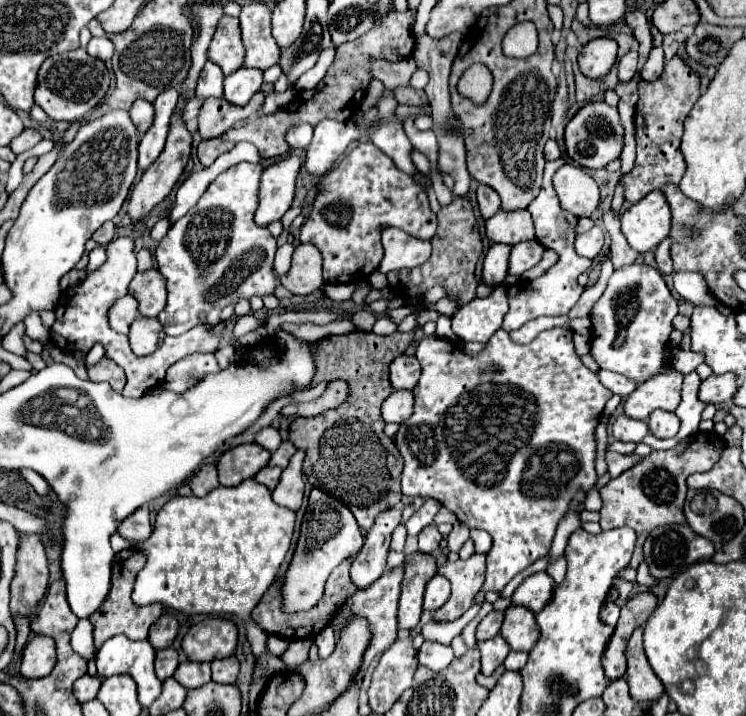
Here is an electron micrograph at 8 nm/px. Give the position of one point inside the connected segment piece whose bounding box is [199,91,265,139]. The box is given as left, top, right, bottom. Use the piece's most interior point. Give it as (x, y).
(217, 116)

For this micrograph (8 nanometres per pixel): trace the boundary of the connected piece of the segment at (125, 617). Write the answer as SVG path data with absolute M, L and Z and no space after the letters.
M127 549L115 555L113 559L113 583L111 583L111 591L107 595L107 599L103 601L103 605L99 607L99 611L95 611L95 615L89 617L89 621L93 623L93 635L95 635L95 645L101 647L103 641L107 641L113 635L127 635L129 639L147 639L147 631L149 625L159 619L159 615L163 613L163 605L161 603L153 603L153 605L145 605L139 607L133 603L131 593L133 593L133 583L135 577L139 573L139 569L145 565L145 555L137 549Z

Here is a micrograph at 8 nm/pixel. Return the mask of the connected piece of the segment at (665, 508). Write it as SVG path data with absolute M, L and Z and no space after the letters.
M699 431L687 439L681 439L677 447L669 451L651 451L635 467L621 473L617 479L609 481L599 489L603 507L601 507L601 529L611 527L631 527L635 529L637 541L628 567L636 569L644 561L643 545L647 535L663 523L685 523L683 503L687 495L685 479L697 471L709 471L721 457L725 443L713 431Z

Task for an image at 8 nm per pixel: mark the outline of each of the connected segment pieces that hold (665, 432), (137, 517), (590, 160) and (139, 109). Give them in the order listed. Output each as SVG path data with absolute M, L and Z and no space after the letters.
M657 409L655 413L651 413L647 423L649 423L651 433L659 439L675 437L679 431L679 417L675 413L667 413L663 409Z
M145 505L139 507L139 511L131 513L129 517L125 517L125 519L119 523L117 531L119 531L123 537L131 539L131 541L143 541L143 539L147 539L147 537L151 535L149 509L147 509Z
M605 101L587 103L581 107L565 127L565 151L567 155L585 169L603 169L609 161L617 159L623 149L623 127L619 123L617 107Z
M137 99L129 113L131 113L131 121L135 123L137 131L143 135L153 123L153 113L155 113L153 105L149 101L145 101L145 99Z

